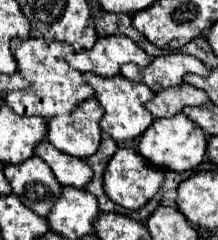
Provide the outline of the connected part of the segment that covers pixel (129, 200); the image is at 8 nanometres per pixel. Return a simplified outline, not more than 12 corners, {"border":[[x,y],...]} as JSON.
{"border":[[119,149],[103,179],[111,201],[139,211],[165,181],[135,149]]}

